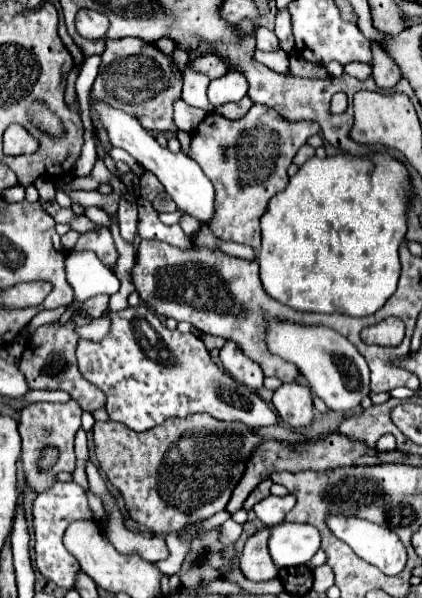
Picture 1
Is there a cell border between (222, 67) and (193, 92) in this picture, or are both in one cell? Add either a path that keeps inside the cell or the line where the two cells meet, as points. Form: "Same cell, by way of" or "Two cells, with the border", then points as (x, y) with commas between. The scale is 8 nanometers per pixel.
Two cells, with the border (203, 55), (201, 58), (198, 58), (194, 63), (191, 63), (190, 67), (195, 71), (207, 74), (208, 78), (211, 79)

